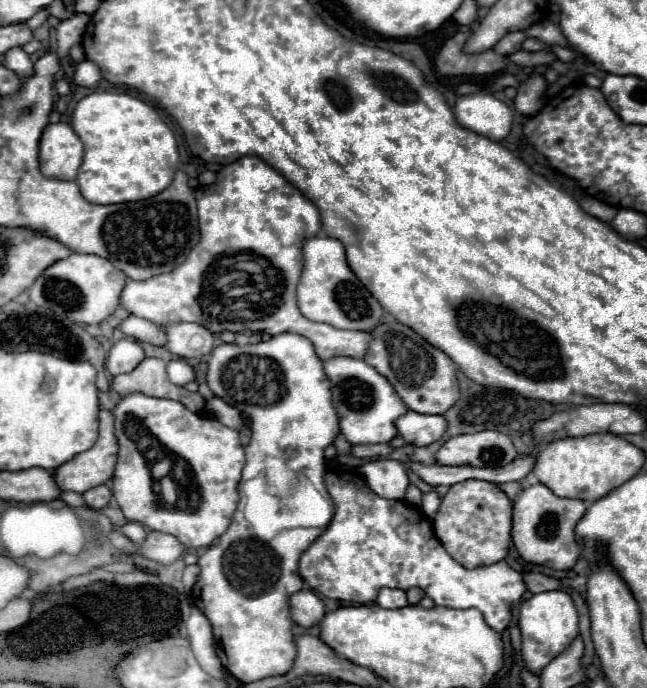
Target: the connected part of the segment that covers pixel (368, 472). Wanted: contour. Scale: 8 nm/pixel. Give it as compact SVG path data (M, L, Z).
M377 459L359 467L359 473L365 477L367 485L385 499L403 499L409 479L405 465L395 459Z

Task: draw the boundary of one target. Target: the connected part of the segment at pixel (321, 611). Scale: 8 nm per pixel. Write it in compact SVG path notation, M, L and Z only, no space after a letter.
M301 589L289 597L289 611L297 625L311 627L317 625L325 615L325 605L311 589Z

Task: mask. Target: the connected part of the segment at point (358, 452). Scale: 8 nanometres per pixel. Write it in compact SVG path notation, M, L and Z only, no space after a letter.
M355 445L351 447L351 455L353 457L363 457L363 459L371 459L371 457L387 457L393 449L389 445Z

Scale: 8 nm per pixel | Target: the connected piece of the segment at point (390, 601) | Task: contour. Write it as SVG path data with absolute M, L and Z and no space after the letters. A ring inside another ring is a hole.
M381 589L379 597L377 597L377 605L385 607L385 609L399 609L407 605L407 597L405 591L401 589Z

